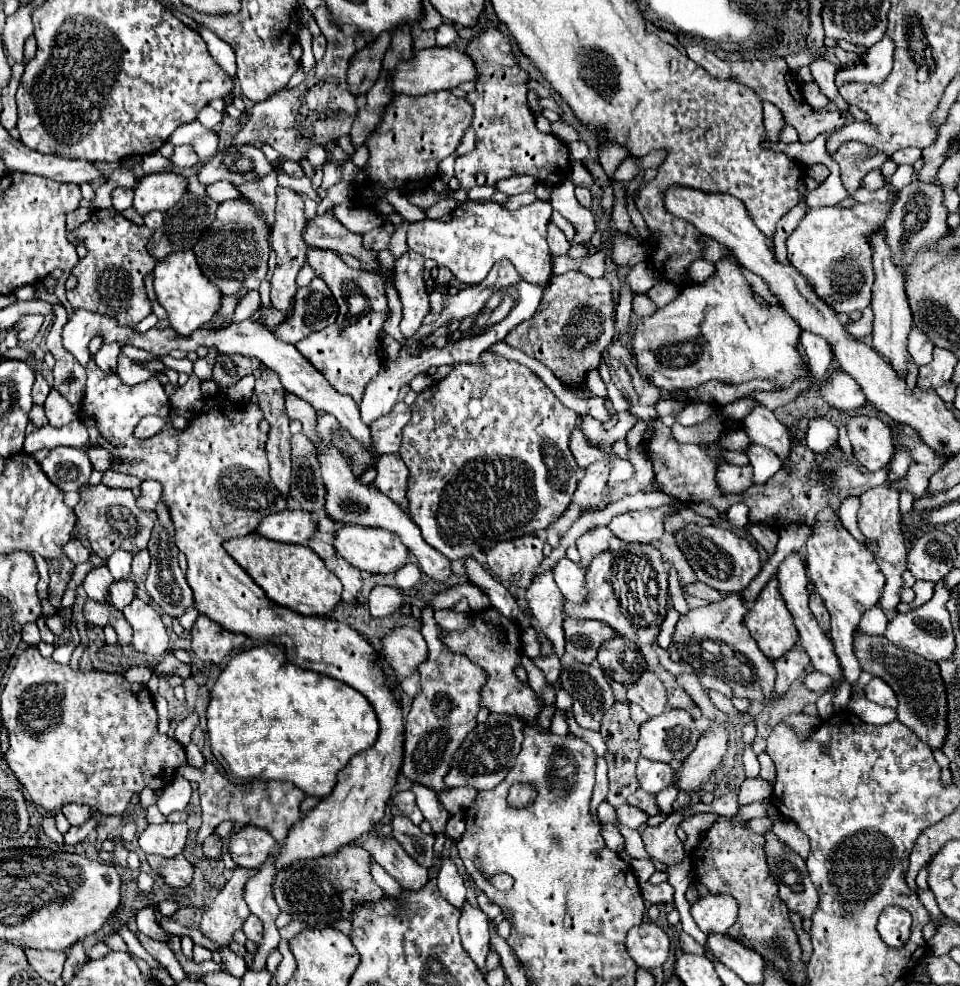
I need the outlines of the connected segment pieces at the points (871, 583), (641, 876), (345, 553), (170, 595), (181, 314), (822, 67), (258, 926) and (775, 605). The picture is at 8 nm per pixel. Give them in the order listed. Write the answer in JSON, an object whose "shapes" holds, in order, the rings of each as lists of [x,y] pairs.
{"shapes":[[[[826,508],[818,514],[816,534],[808,538],[806,566],[808,566],[808,576],[816,586],[816,594],[824,600],[824,606],[830,612],[830,642],[844,670],[844,680],[850,686],[848,710],[858,714],[868,724],[888,724],[896,720],[896,710],[870,702],[866,694],[858,690],[858,676],[862,668],[858,666],[858,658],[852,650],[852,632],[856,630],[864,612],[878,604],[886,584],[886,578],[882,578],[882,570],[878,570],[874,556],[870,554],[868,548],[858,544],[850,532],[844,530],[844,526],[838,522],[836,514],[830,508]]],[[[634,859],[631,866],[639,883],[649,881],[652,874],[656,871],[653,863],[647,859]]],[[[344,526],[334,532],[334,548],[336,552],[358,570],[366,570],[370,574],[388,574],[398,572],[408,562],[408,550],[400,542],[396,534],[380,528],[364,528],[364,526]]],[[[158,502],[156,514],[158,514],[158,522],[156,522],[156,526],[152,530],[152,538],[148,542],[148,552],[152,556],[152,564],[150,564],[150,570],[146,576],[146,590],[148,590],[148,596],[152,598],[152,602],[158,604],[164,614],[168,614],[172,618],[180,618],[186,612],[186,608],[194,606],[194,598],[192,598],[192,590],[186,582],[186,576],[178,566],[178,548],[174,544],[174,526],[172,526],[172,520],[170,520],[170,514],[168,514],[168,508],[164,506],[164,502]]],[[[192,250],[186,252],[176,252],[170,254],[162,260],[158,260],[156,268],[154,268],[154,290],[156,290],[156,298],[160,302],[160,306],[164,306],[164,310],[168,312],[168,320],[170,326],[180,334],[180,336],[188,336],[192,334],[198,326],[208,324],[212,320],[212,316],[216,314],[222,294],[220,290],[206,280],[206,276],[200,272],[200,268],[196,266],[196,256]]],[[[818,58],[818,60],[814,60],[814,62],[810,64],[810,70],[812,70],[814,82],[816,82],[816,84],[820,86],[820,90],[830,98],[830,102],[834,102],[838,110],[846,112],[846,110],[848,110],[848,104],[842,100],[842,96],[838,94],[838,88],[834,86],[834,76],[836,76],[836,72],[838,72],[838,66],[832,64],[832,62],[828,62],[828,60]]],[[[250,914],[248,920],[242,926],[242,932],[246,934],[248,940],[252,940],[252,942],[258,944],[262,940],[262,922],[260,922],[260,918],[254,916],[254,914]]],[[[770,580],[758,594],[756,604],[746,614],[746,626],[762,654],[770,660],[784,656],[796,644],[794,618],[778,594],[776,580]]]]}

